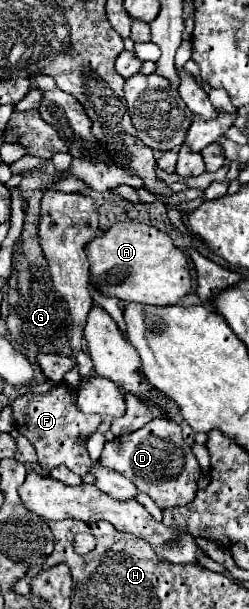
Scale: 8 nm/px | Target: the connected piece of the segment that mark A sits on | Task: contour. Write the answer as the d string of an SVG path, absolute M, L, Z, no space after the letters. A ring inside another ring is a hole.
M118 222L102 236L88 244L90 280L106 296L126 302L140 302L152 306L180 304L192 290L192 276L188 258L172 244L172 238L154 226L140 222Z

